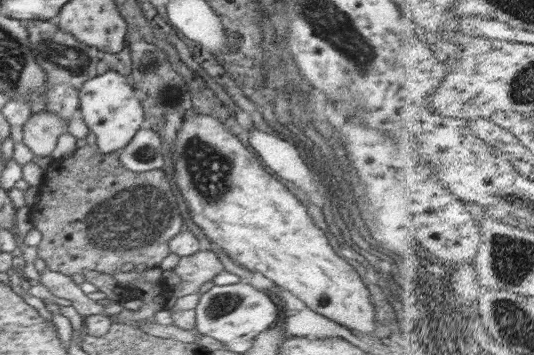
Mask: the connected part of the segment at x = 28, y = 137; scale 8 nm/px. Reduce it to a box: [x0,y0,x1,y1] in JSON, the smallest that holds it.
[23,112,68,156]

